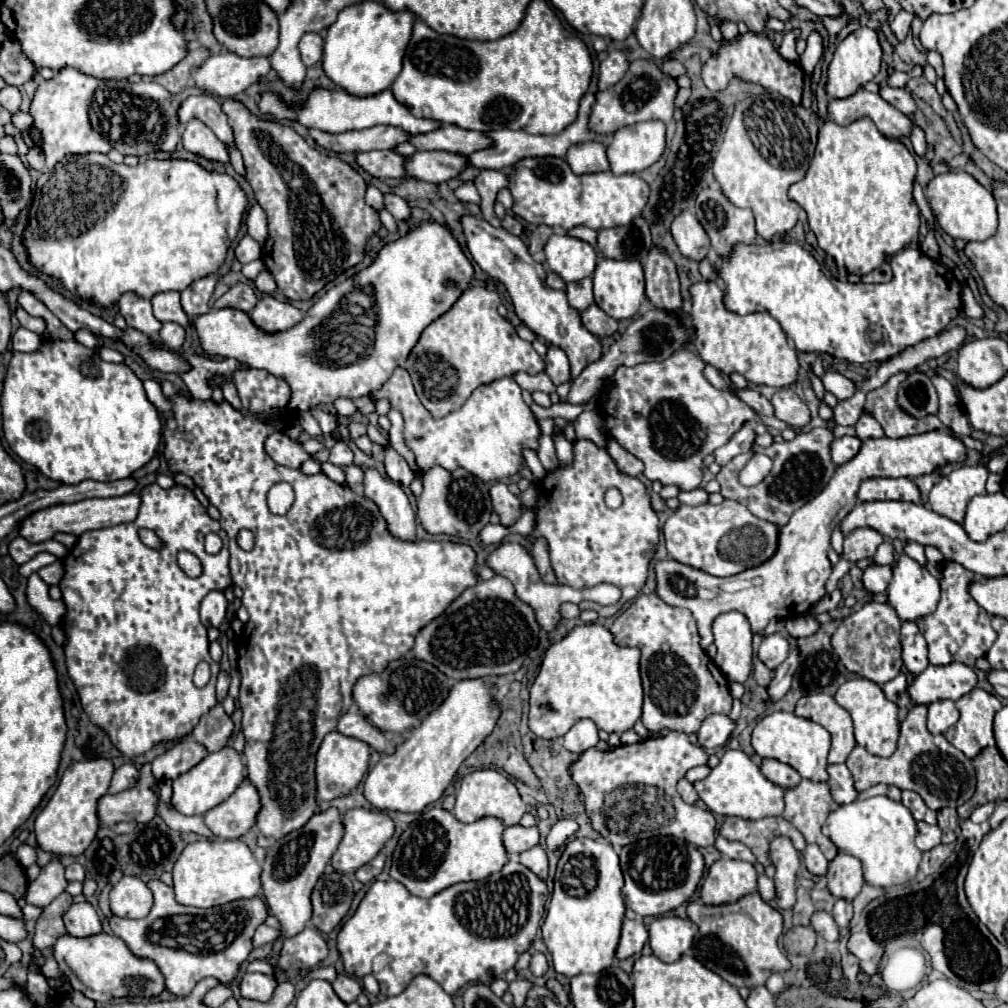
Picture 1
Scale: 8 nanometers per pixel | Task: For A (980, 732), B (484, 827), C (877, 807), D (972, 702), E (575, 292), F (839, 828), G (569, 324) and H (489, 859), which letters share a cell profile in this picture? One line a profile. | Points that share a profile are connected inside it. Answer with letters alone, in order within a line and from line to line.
A D
B H
C F
E
G

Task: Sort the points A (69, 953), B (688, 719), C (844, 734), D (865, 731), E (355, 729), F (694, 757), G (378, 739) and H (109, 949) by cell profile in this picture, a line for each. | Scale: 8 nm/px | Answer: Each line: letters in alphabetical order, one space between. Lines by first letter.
A H
B
C
D
E G
F

